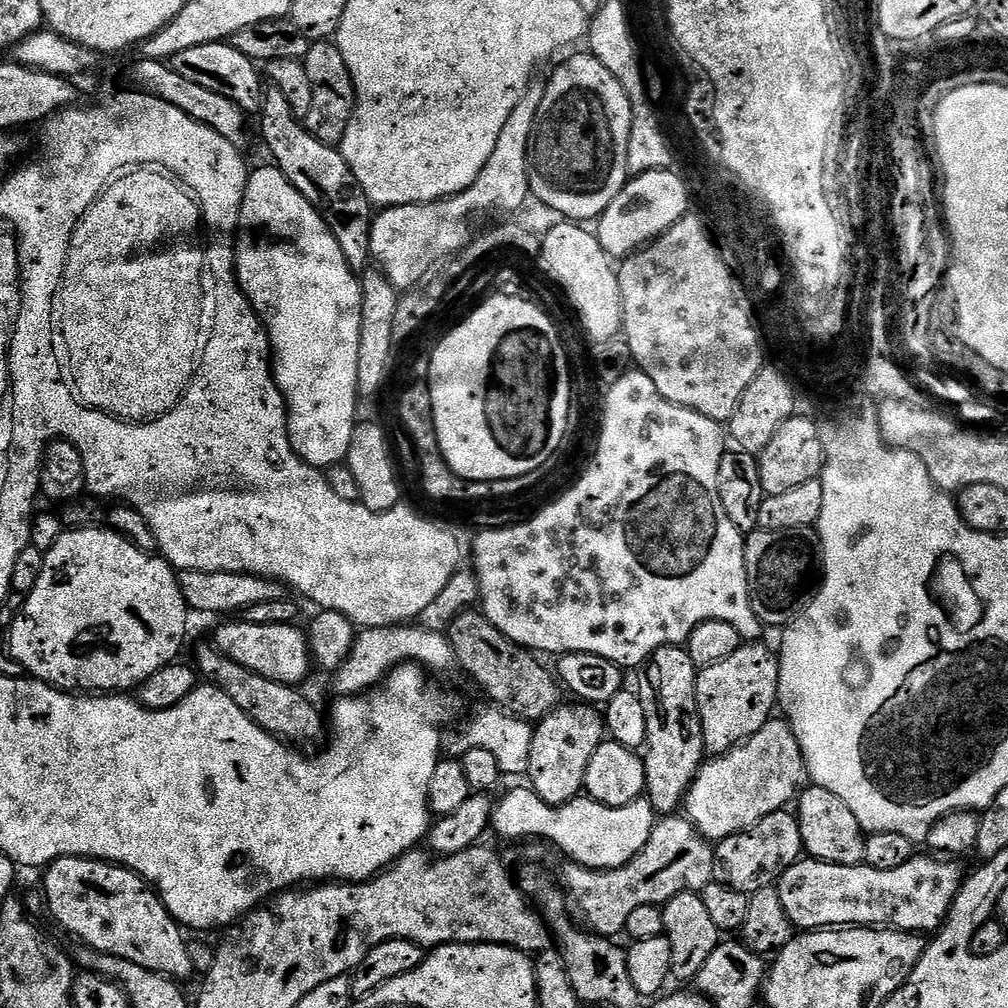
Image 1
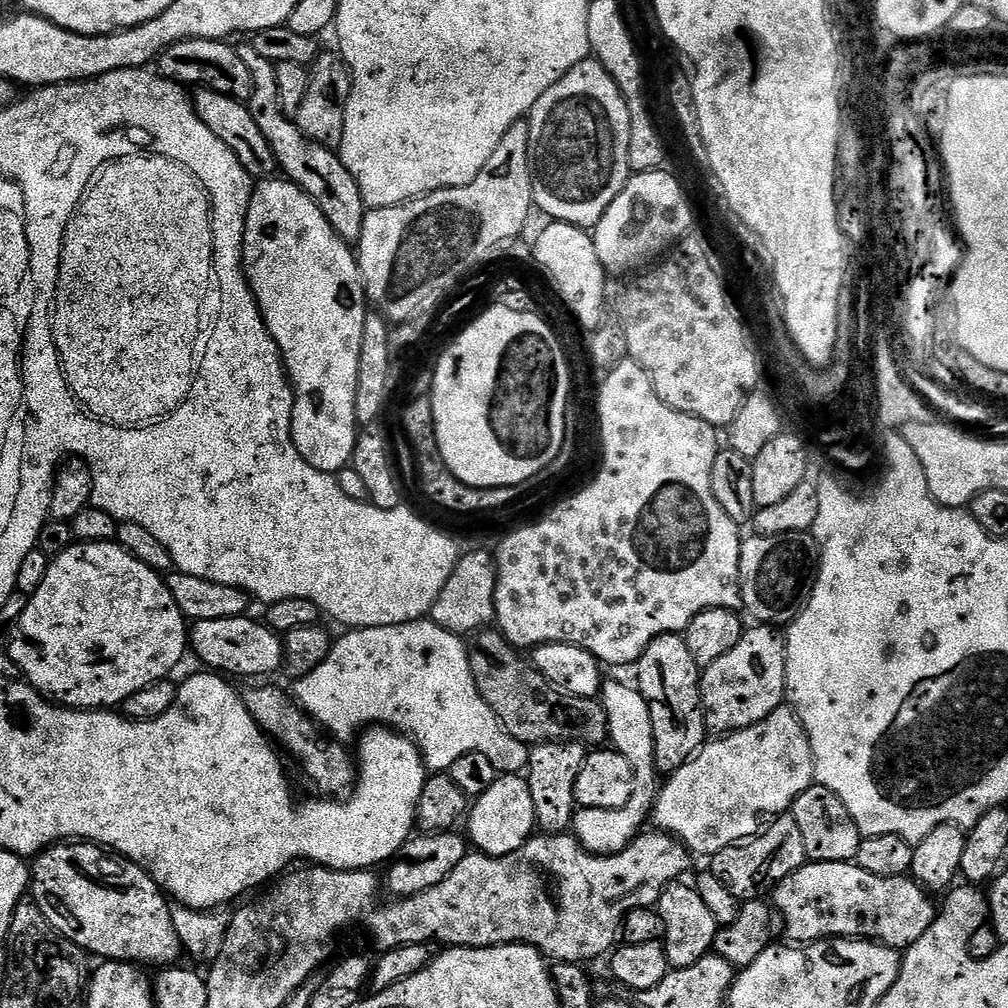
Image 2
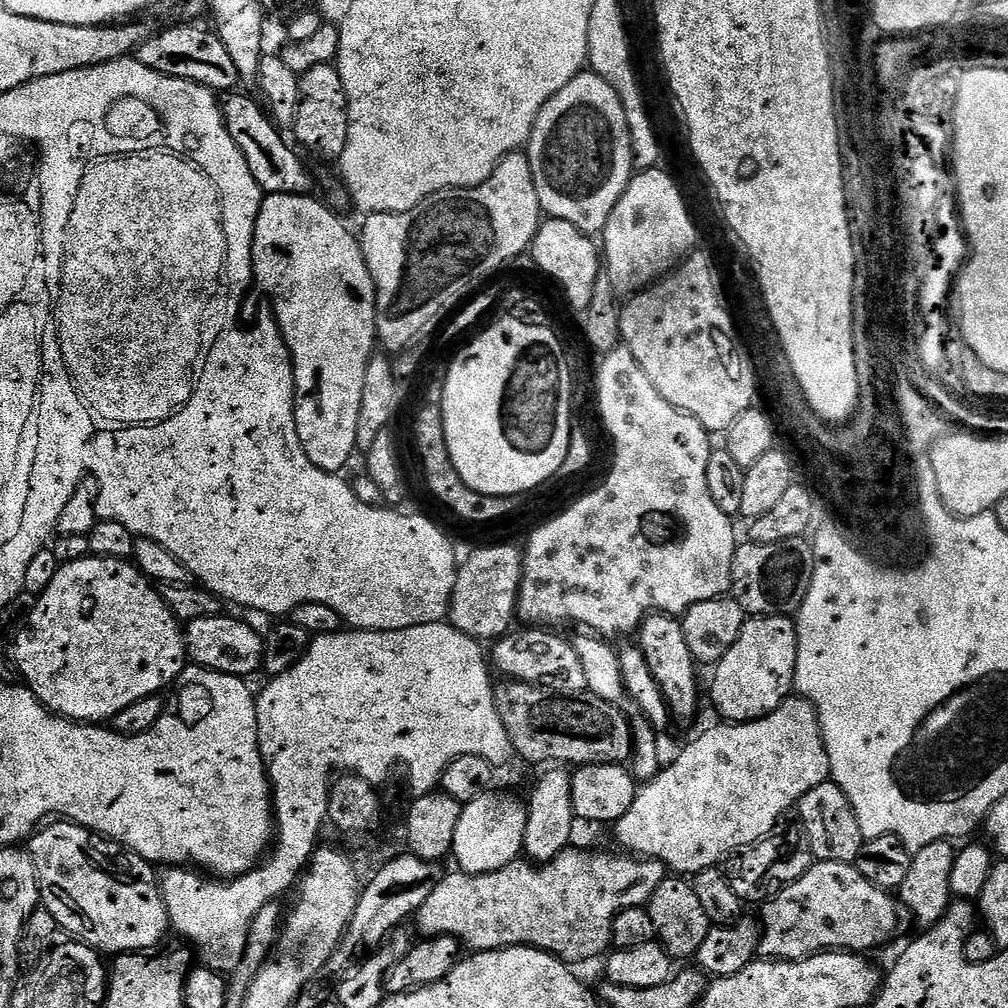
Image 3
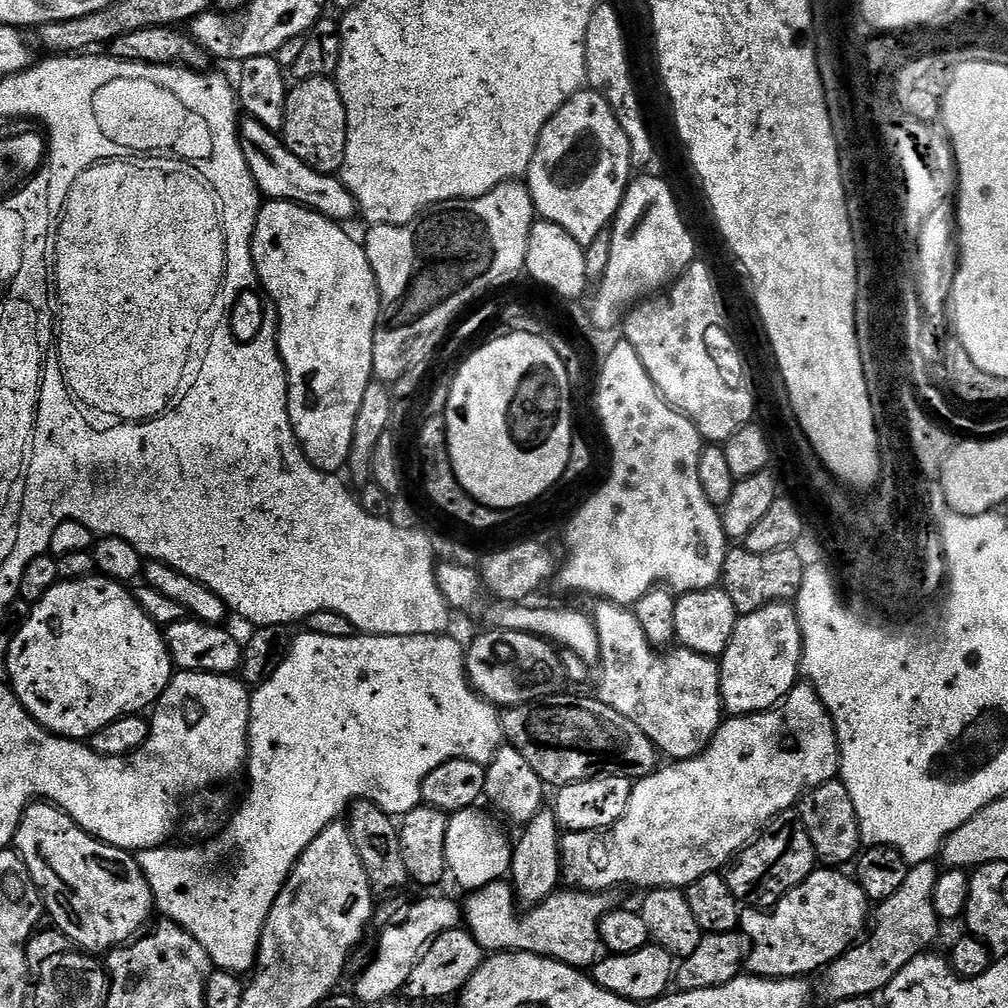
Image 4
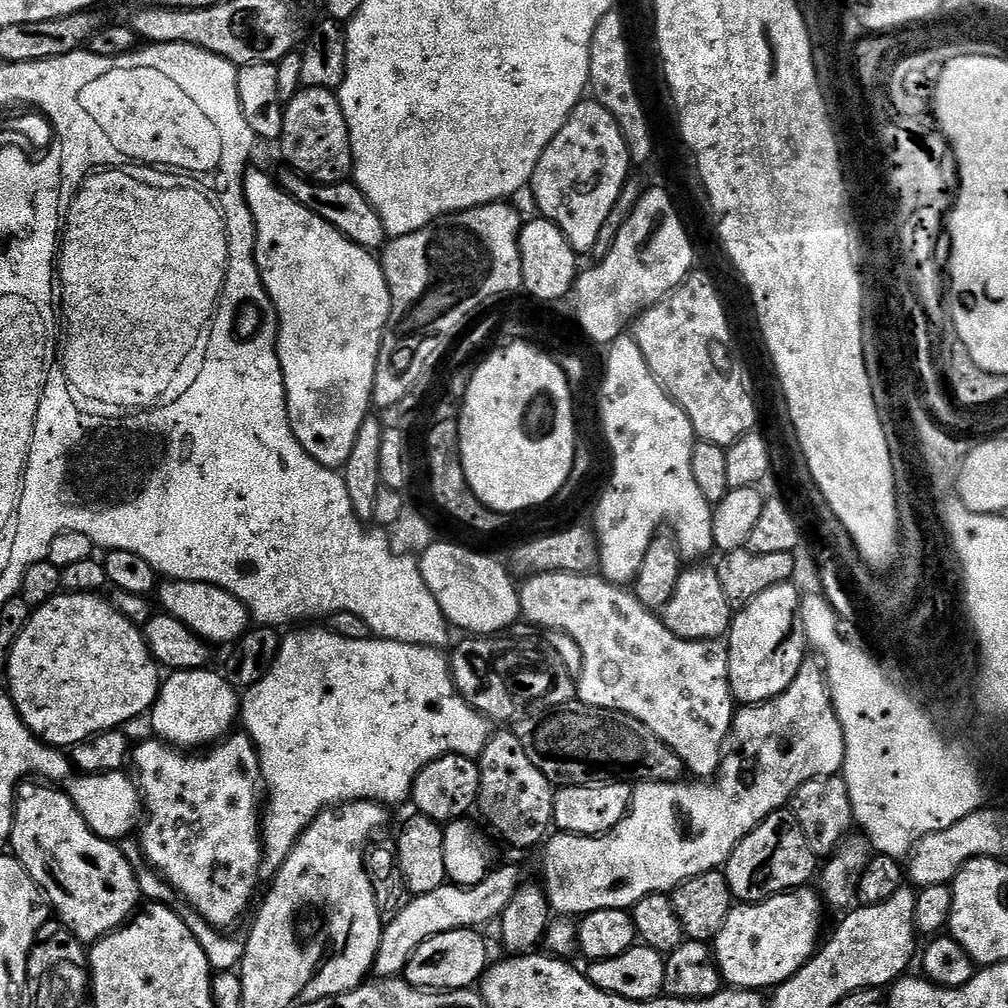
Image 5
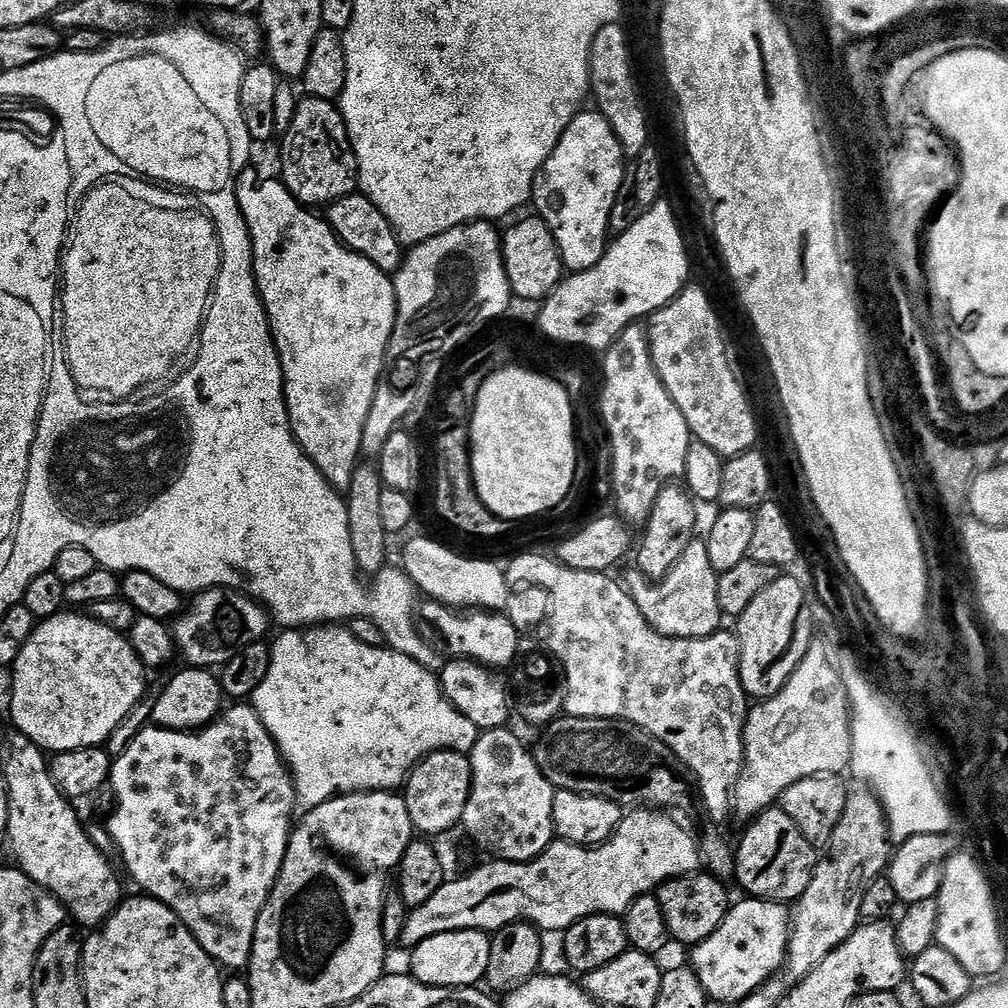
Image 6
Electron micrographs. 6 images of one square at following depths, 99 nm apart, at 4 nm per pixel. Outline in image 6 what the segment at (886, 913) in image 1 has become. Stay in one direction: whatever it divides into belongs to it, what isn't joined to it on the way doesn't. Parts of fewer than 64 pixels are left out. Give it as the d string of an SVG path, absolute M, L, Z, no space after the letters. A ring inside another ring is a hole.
M743 899L729 907L726 918L722 918L718 930L714 930L710 938L691 949L690 967L712 1002L729 1000L732 1006L739 1005L783 969L788 953L789 909L774 900Z

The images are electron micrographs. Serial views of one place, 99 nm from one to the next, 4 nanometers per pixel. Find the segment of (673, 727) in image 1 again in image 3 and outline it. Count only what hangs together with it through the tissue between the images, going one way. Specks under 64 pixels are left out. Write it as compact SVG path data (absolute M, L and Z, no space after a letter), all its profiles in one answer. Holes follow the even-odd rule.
M653 614L640 625L639 636L640 653L646 658L646 666L650 668L650 674L666 702L669 717L675 723L676 720L680 724L690 723L700 708L700 692L696 689L698 665L686 646L683 623L675 616Z

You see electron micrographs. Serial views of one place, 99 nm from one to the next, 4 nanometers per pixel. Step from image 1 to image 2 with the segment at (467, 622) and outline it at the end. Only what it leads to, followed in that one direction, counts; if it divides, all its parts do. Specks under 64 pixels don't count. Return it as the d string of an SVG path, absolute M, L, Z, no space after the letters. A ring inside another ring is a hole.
M484 630L479 633L480 648L484 652L473 651L468 658L468 669L474 682L490 710L500 719L501 726L514 738L524 744L535 746L549 742L575 742L585 746L600 746L609 739L607 716L599 699L587 700L581 696L564 696L538 669L524 660L519 651L509 644L504 633L499 630ZM560 700L564 709L560 716L556 707Z

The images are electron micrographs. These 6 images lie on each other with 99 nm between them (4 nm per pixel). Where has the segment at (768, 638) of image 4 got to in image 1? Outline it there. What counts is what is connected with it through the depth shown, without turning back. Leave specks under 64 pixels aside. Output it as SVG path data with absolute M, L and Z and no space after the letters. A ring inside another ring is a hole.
M744 642L730 658L722 658L709 668L699 669L696 678L696 697L698 698L698 714L702 722L702 742L704 751L709 757L726 754L736 744L749 740L767 720L773 719L778 708L780 695L780 662L775 651L772 652L764 642Z

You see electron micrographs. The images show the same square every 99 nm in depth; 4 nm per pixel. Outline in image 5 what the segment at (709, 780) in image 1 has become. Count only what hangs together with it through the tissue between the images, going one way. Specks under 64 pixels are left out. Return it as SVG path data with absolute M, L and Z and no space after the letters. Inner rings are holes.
M805 659L794 682L790 682L785 692L765 704L741 707L733 715L730 743L714 782L637 783L632 788L628 813L618 826L603 836L576 836L572 832L561 831L549 835L543 845L544 861L540 864L540 872L544 875L542 887L548 897L549 909L564 918L583 918L589 912L611 908L630 910L650 894L671 893L673 888L698 874L723 869L742 838L746 838L746 834L750 834L770 814L781 811L802 782L837 775L844 766L844 731L836 707L832 705L825 669L813 660Z

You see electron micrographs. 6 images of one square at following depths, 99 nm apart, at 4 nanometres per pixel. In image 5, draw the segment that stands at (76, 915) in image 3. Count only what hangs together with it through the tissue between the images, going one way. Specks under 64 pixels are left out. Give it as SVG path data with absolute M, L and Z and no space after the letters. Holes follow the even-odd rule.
M25 782L17 788L16 807L12 809L10 852L44 893L51 911L60 915L64 923L61 925L81 942L101 940L107 932L113 932L125 923L137 911L136 903L141 903L137 869L113 841L104 840L90 830L63 787L48 782Z

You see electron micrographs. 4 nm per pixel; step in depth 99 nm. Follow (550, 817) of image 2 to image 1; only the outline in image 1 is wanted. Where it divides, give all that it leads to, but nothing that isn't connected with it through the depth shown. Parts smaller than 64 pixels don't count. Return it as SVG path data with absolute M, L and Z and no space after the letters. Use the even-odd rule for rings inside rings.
M583 702L561 703L559 708L545 716L534 728L534 742L530 742L530 766L526 780L538 796L545 800L548 806L559 806L577 799L584 792L586 766L590 766L590 758L594 758L594 750L606 739L605 717L599 707Z

